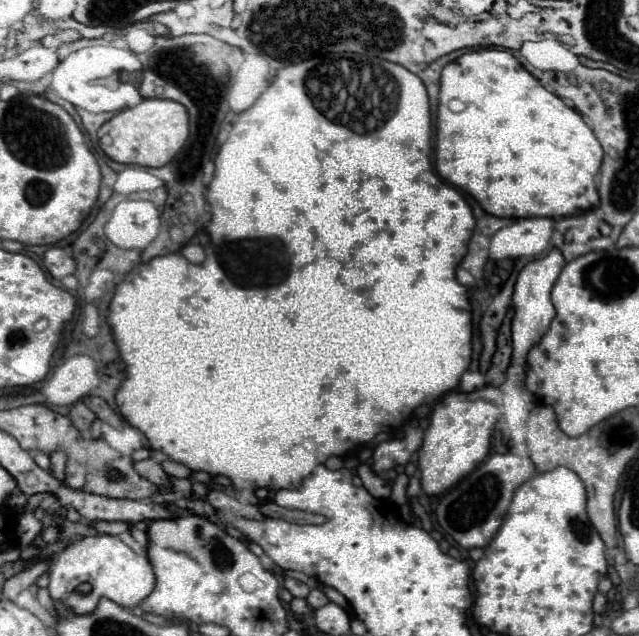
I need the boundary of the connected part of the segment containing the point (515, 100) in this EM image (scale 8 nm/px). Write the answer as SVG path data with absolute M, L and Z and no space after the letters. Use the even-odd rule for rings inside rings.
M475 50L441 70L437 106L435 168L443 180L471 194L487 214L499 218L561 218L597 208L595 174L603 150L593 130L557 94L545 90L507 50Z

